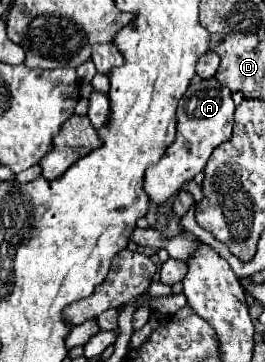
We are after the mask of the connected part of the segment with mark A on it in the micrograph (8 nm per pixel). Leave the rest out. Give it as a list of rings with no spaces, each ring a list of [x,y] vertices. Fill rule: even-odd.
[[[203,79],[199,85],[189,85],[189,89],[179,99],[175,141],[167,147],[161,161],[145,171],[143,191],[155,205],[161,205],[167,199],[175,197],[185,183],[193,181],[195,175],[205,169],[205,163],[213,149],[231,139],[233,113],[235,103],[231,99],[231,91],[219,85],[215,79]]]

